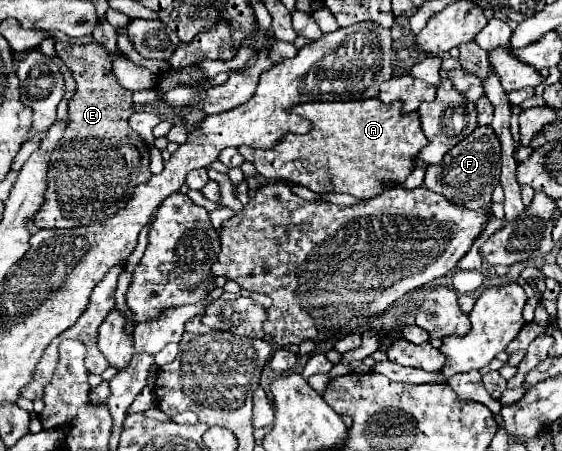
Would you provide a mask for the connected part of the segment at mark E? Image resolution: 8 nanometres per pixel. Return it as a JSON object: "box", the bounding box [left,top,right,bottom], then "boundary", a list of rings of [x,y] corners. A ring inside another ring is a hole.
{"box":[33,41,153,229],"boundary":[[[91,41],[91,43],[87,43],[87,45],[55,43],[55,53],[57,53],[57,57],[59,57],[61,61],[65,61],[65,65],[69,67],[69,71],[73,73],[73,79],[75,79],[75,83],[77,83],[77,89],[75,89],[75,95],[73,95],[71,101],[69,101],[69,125],[67,125],[65,137],[63,137],[65,143],[59,143],[57,149],[53,151],[53,155],[51,155],[51,165],[49,165],[49,187],[47,187],[45,203],[43,203],[41,211],[35,215],[35,221],[33,221],[33,223],[35,223],[39,229],[73,229],[73,227],[85,227],[87,223],[101,223],[101,221],[113,217],[117,209],[125,207],[125,203],[129,201],[129,195],[133,195],[133,187],[145,183],[153,173],[149,171],[149,147],[147,147],[147,143],[129,127],[129,121],[127,121],[129,115],[133,113],[133,109],[131,109],[131,105],[133,105],[131,95],[133,95],[133,93],[131,93],[131,91],[125,91],[125,89],[117,83],[117,77],[115,77],[115,73],[113,73],[113,63],[111,63],[109,51],[107,51],[101,43]]]}

